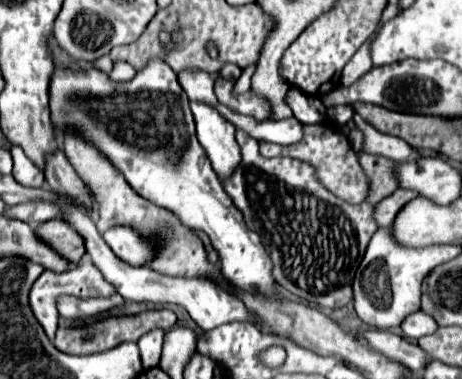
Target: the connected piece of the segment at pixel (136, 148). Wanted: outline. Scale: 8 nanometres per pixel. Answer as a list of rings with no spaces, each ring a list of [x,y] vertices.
[[[155,58],[153,62],[149,62],[145,70],[137,72],[135,78],[129,82],[113,82],[107,74],[99,72],[97,68],[87,68],[85,72],[55,68],[55,74],[51,78],[51,90],[49,90],[49,106],[51,106],[51,118],[59,132],[63,132],[65,128],[79,130],[107,158],[111,158],[115,168],[119,168],[125,174],[125,180],[139,196],[161,208],[171,210],[175,216],[181,218],[185,226],[203,230],[209,236],[213,248],[221,256],[223,276],[233,286],[249,292],[261,292],[267,296],[273,296],[277,292],[273,286],[273,276],[271,276],[273,264],[269,262],[269,254],[265,252],[259,236],[245,226],[243,214],[235,208],[229,194],[223,190],[221,180],[213,172],[203,146],[197,142],[195,122],[193,122],[187,94],[183,92],[177,74],[165,62]]]

